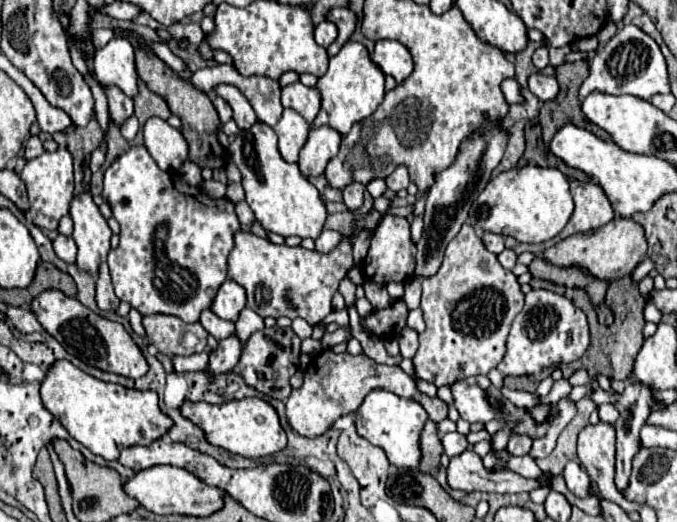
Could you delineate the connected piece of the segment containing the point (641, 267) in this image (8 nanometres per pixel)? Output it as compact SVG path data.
M645 259L643 263L639 263L639 265L637 265L637 269L635 269L635 271L633 271L633 275L631 275L633 283L639 283L645 275L649 275L649 271L651 271L653 267L655 267L655 265L653 265L653 261L651 261L651 259Z

